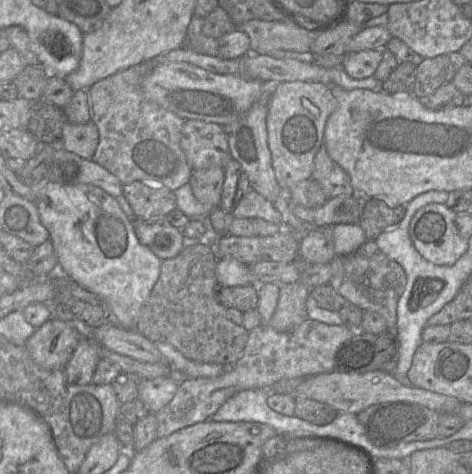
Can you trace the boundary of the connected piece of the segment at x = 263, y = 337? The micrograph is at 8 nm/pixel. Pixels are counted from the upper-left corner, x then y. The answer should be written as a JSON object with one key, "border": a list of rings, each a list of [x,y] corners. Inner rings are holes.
{"border":[[[306,319],[289,332],[277,332],[268,324],[248,331],[248,340],[242,357],[231,371],[217,377],[189,378],[182,383],[173,399],[155,413],[157,438],[205,422],[234,394],[249,389],[270,389],[276,382],[289,378],[304,378],[334,371],[335,356],[340,346],[356,332],[344,326],[327,325]]]}

